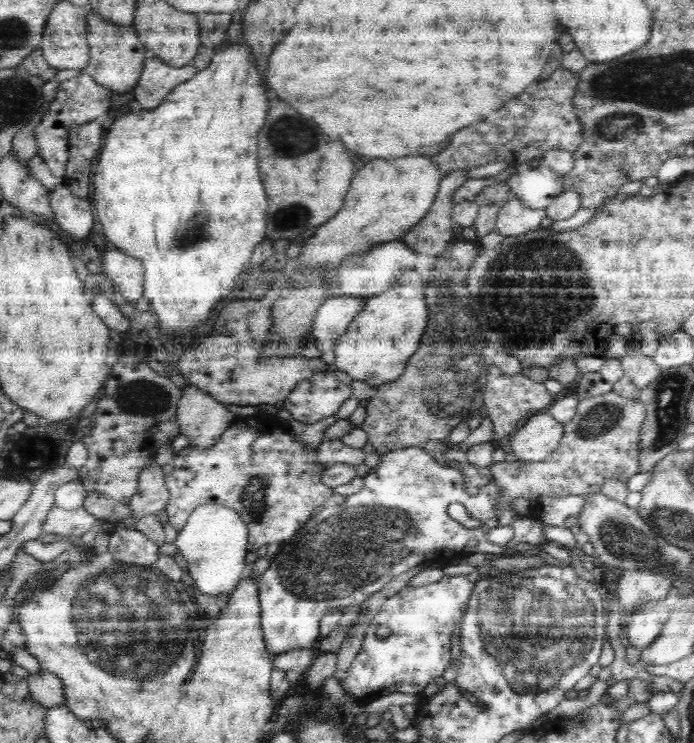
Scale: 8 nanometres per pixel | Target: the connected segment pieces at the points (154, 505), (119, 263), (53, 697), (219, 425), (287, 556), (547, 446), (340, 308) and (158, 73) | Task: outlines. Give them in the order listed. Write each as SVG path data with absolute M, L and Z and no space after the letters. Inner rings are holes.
M154 457L139 474L138 490L129 502L134 505L132 514L122 522L116 522L115 527L134 527L134 523L147 514L156 514L168 506L170 491L165 481L163 468Z
M114 246L102 258L104 272L112 281L116 294L128 301L137 301L144 294L144 263Z
M42 669L38 674L30 674L26 682L32 698L46 708L65 704L64 685L53 672Z
M188 384L181 389L177 423L179 432L185 434L190 443L211 447L236 420L225 404L214 400L197 386Z
M421 445L402 447L388 452L382 456L380 463L373 469L369 470L369 473L363 477L364 486L362 490L345 497L342 504L336 504L335 502L326 502L312 517L310 517L300 528L300 532L296 534L290 544L286 544L286 550L288 552L282 552L284 556L276 556L272 566L262 574L259 583L259 599L261 605L261 625L264 633L264 642L267 646L268 655L270 658L274 658L278 653L283 653L295 648L315 648L315 645L320 639L320 620L322 616L326 614L329 609L343 609L350 607L351 605L360 605L368 600L368 598L375 596L376 592L384 589L396 576L408 572L410 568L420 564L436 564L440 567L446 563L456 562L457 560L465 560L468 556L476 554L476 552L486 552L488 554L506 555L509 551L513 551L518 544L524 542L527 544L541 544L544 542L544 530L542 530L542 522L538 518L526 518L526 516L516 516L515 510L512 507L498 507L498 496L500 496L500 487L498 483L492 480L487 482L484 486L479 488L479 491L474 495L470 496L464 491L464 475L460 469L446 468L446 466L438 464L438 461L434 460L428 452ZM453 502L464 504L468 514L481 521L481 526L477 529L468 529L462 524L458 523L448 515L448 506ZM498 526L511 526L514 530L514 538L510 540L507 546L497 546L492 542L488 541L486 534L492 530L492 528L498 528Z
M546 410L530 416L510 439L515 460L538 462L546 460L556 450L564 434L563 423Z
M332 296L318 307L311 324L311 334L323 353L334 350L352 322L363 309L364 299L354 296Z
M156 57L146 58L140 80L133 90L135 100L143 108L156 108L178 84L194 78L196 72L197 69L192 63L182 67L174 67Z

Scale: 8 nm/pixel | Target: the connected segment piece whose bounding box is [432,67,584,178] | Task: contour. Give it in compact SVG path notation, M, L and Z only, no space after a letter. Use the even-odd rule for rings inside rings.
M561 67L547 80L528 86L520 96L516 96L496 112L496 118L492 120L492 128L494 128L494 134L498 136L494 142L488 142L486 138L490 120L480 120L456 132L448 148L436 154L432 160L440 166L442 178L455 170L469 171L494 161L503 160L508 166L521 168L524 162L542 158L543 154L550 149L566 149L570 153L574 152L584 142L581 123L573 111L573 100L579 80L578 73Z

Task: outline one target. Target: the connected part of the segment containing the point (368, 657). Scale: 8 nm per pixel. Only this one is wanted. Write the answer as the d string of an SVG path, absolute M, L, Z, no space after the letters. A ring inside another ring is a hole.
M445 576L440 582L434 582L434 584L416 586L416 588L406 586L395 596L387 598L368 624L369 629L365 631L360 652L356 655L348 671L348 677L341 683L344 695L352 696L363 704L394 692L419 697L432 679L446 676L445 668L448 662L448 648L451 645L449 642L452 638L452 631L454 631L464 602L470 598L474 587L475 583L470 582L466 576ZM380 628L389 628L390 636L378 638L376 632Z

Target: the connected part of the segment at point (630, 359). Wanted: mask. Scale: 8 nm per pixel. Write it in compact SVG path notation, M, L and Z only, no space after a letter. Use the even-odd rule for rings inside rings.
M637 349L628 350L620 359L625 375L635 384L637 389L648 386L662 371L653 358L644 356Z

